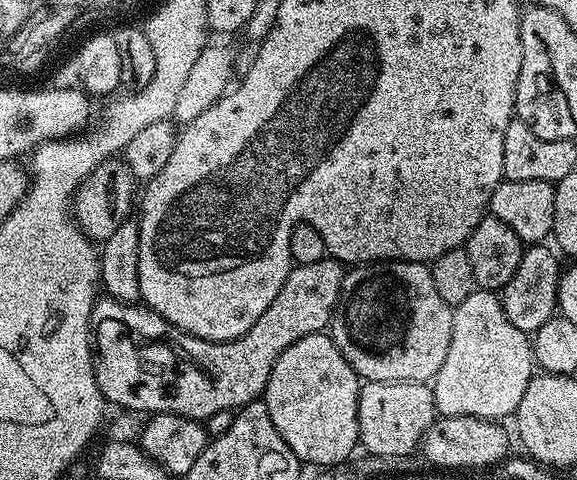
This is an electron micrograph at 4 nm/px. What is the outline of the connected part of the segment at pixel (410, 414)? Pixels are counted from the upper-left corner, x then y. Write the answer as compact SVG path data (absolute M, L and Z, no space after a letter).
M401 381L364 382L359 388L359 443L368 455L380 455L384 461L403 459L420 450L425 433L435 424L435 392L426 383Z

